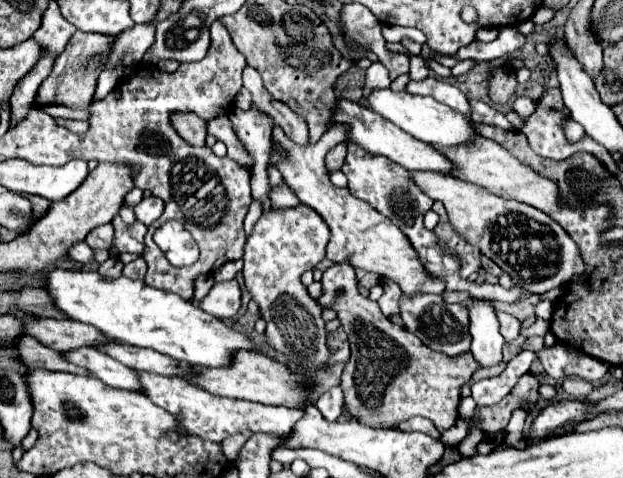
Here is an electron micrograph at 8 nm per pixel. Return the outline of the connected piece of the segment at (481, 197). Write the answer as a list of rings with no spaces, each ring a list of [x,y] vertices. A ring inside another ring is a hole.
[[[410,172],[414,184],[432,200],[440,200],[448,212],[448,222],[460,238],[470,246],[480,248],[492,262],[496,262],[518,286],[532,294],[544,294],[552,288],[568,284],[574,276],[580,276],[586,268],[580,248],[564,232],[556,220],[546,212],[528,204],[506,200],[442,172]],[[510,214],[510,226],[508,226]]]

